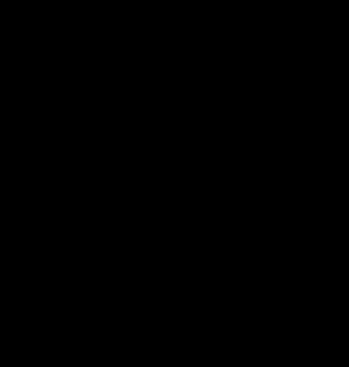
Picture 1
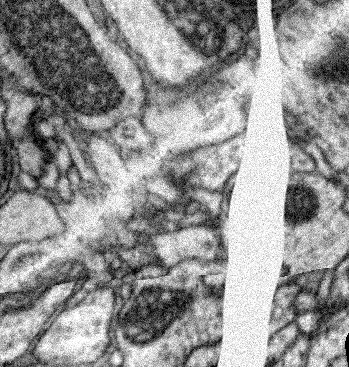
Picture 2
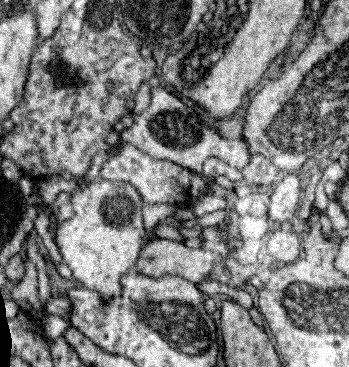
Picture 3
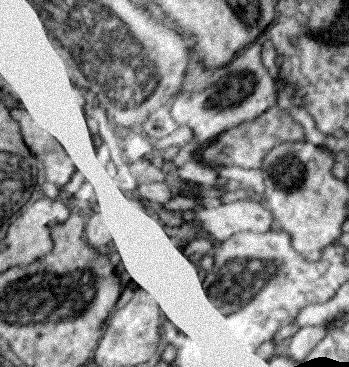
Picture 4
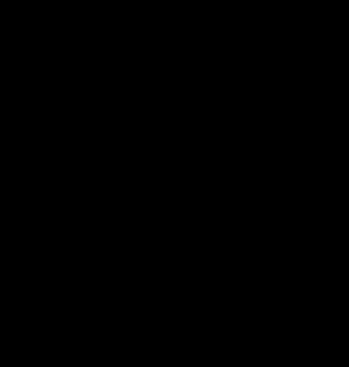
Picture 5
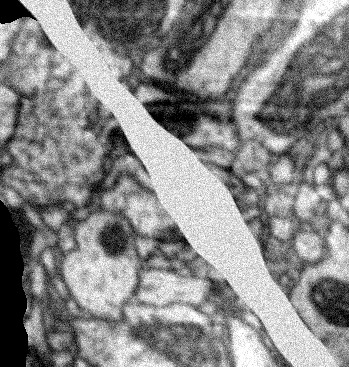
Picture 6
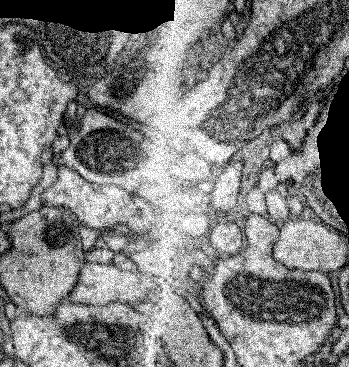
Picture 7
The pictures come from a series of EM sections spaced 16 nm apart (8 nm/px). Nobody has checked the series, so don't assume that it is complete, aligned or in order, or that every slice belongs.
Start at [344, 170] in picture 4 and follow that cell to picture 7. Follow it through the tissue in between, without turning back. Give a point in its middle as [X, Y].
[0, 241]

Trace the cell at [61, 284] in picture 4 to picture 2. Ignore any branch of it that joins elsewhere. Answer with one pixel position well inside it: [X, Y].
[0, 302]

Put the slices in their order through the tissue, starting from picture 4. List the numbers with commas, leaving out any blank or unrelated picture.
4, 2, 3, 6, 7

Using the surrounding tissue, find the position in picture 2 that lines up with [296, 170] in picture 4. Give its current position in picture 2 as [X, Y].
[307, 201]

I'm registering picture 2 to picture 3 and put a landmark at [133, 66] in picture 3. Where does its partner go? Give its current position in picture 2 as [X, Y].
[285, 38]

